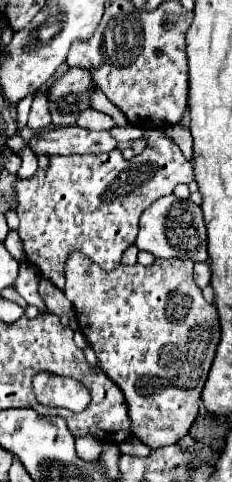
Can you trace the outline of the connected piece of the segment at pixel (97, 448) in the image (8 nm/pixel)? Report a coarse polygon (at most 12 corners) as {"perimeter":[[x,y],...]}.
{"perimeter":[[85,435],[77,439],[77,455],[97,461],[103,443]]}

